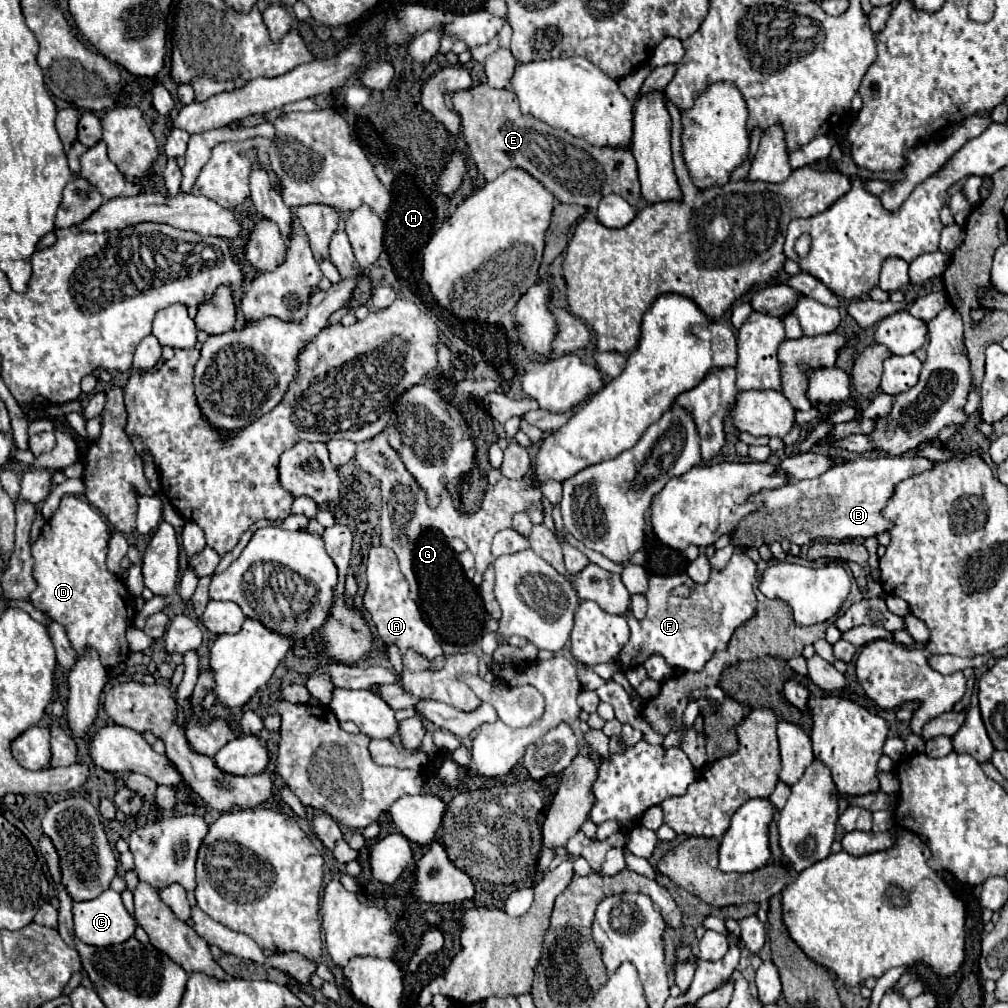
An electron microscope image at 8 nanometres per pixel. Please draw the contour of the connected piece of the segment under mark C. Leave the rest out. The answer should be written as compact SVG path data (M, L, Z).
M112 889L104 891L100 897L96 897L92 901L74 903L72 915L74 915L76 937L80 941L84 941L86 945L94 945L94 947L108 947L108 945L124 943L134 935L134 929L136 929L136 919L124 909L120 895Z

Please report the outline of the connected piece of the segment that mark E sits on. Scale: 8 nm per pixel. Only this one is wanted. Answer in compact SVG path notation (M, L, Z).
M480 83L454 93L452 101L454 111L462 119L462 135L468 143L470 157L486 181L496 179L510 167L518 167L538 179L560 203L596 209L598 201L610 193L624 197L630 205L640 201L638 171L630 147L594 147L562 129L552 129L544 121L524 115L510 89L492 89Z

